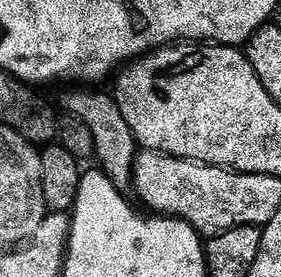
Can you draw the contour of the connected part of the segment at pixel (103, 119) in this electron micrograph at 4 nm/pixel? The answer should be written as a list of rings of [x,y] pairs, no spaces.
[[[74,89],[62,95],[61,110],[67,111],[71,120],[78,120],[87,127],[95,142],[94,159],[100,164],[102,174],[108,176],[116,185],[116,189],[126,193],[131,190],[134,181],[134,162],[140,150],[132,129],[128,129],[128,121],[124,121],[124,113],[120,113],[120,105],[116,105],[113,94],[102,92],[102,89]]]

